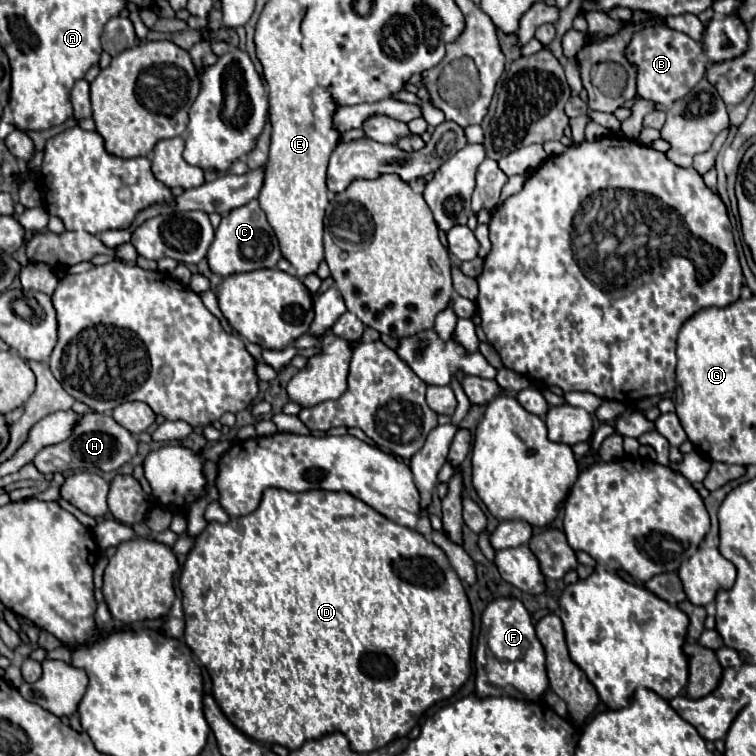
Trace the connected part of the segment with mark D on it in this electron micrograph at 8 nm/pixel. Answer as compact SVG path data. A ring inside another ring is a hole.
M268 488L262 494L258 510L232 518L226 524L210 522L204 532L194 538L194 546L180 572L180 590L186 622L184 640L194 656L198 656L198 660L206 666L218 706L242 734L260 744L280 744L296 750L306 740L318 740L326 734L342 732L350 740L354 752L366 754L386 746L394 738L406 736L432 704L450 698L470 676L472 608L458 574L448 562L448 556L420 532L388 520L348 492L308 490L294 494L280 488ZM212 588L216 588L216 596L208 598Z

